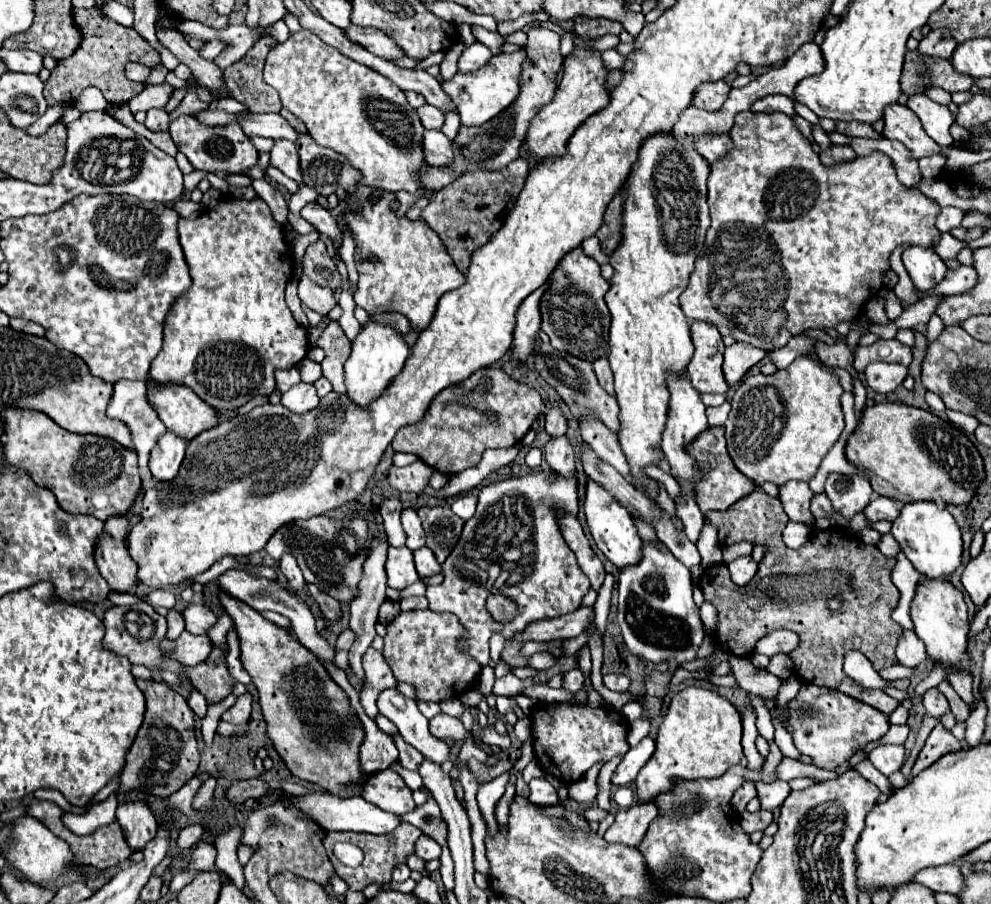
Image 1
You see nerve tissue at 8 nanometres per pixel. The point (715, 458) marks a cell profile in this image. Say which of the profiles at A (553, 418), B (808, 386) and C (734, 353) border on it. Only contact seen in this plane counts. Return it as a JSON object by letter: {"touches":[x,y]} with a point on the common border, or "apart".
{"A":"apart","B":{"touches":[733,462]},"C":"apart"}

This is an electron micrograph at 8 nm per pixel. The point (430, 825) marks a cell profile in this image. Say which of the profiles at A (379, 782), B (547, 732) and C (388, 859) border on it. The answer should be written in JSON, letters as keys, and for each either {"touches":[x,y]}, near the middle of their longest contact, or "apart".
{"A":{"touches":[408,813]},"B":"apart","C":{"touches":[413,825]}}

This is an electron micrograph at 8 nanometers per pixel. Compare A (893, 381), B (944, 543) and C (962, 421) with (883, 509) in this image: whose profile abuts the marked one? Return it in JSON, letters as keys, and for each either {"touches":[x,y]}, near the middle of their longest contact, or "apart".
{"A":"apart","B":{"touches":[898,514]},"C":"apart"}

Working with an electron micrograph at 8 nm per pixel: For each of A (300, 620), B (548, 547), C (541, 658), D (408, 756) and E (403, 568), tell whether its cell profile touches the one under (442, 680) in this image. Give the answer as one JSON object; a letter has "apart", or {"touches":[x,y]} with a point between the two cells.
{"A":"apart","B":{"touches":[459,636]},"C":"apart","D":"apart","E":"apart"}

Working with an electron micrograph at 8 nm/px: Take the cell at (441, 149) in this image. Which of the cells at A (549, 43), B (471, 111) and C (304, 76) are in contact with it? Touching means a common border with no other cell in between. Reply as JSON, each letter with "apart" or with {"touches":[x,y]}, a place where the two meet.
{"A":{"touches":[444,167]},"B":"apart","C":{"touches":[422,147]}}

